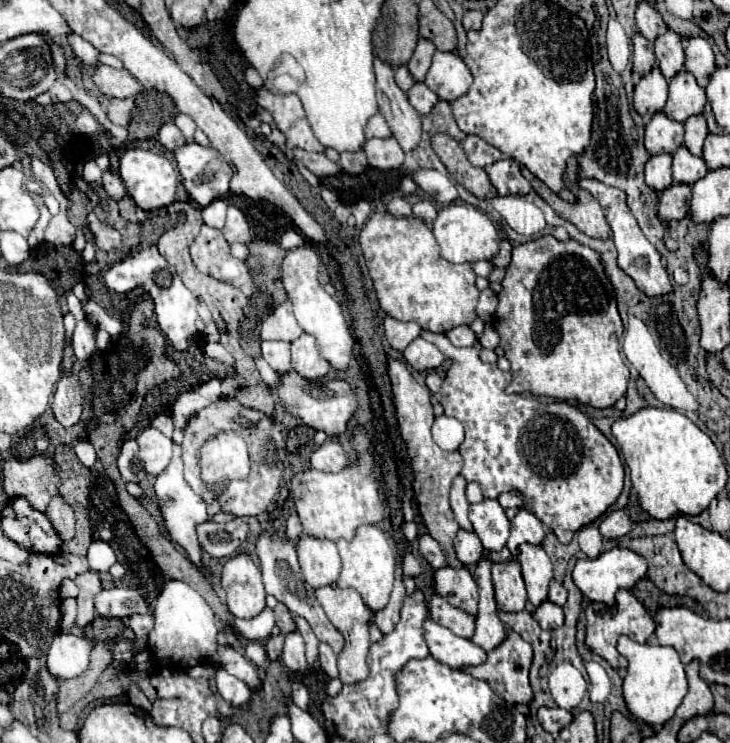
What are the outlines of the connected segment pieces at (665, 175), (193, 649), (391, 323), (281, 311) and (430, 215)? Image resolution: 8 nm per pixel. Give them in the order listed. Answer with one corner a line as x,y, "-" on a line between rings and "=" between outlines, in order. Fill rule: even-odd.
653,155
645,165
645,183
655,191
671,187
671,155
=
167,581
155,603
155,629
149,633
149,651
159,661
169,659
183,667
195,667
217,651
217,617
195,589
183,581
=
385,317
383,327
385,327
385,337
395,351
403,351
415,337
421,335
421,327
417,323
403,323
393,317
=
291,301
281,303
281,305
261,323
261,339
263,339
263,341
267,341
267,339
279,339
279,341
291,343
291,341
297,339
299,335
303,335
303,329
301,329
299,323
295,321
=
417,201
417,203
411,205
411,209
413,209
413,215
417,219
421,219
423,223
427,223
427,225
431,225
437,217
437,209
431,201

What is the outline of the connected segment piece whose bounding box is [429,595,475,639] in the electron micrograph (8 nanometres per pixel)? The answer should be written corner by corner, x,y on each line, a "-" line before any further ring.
433,595
429,599
429,617
435,619
435,623
451,629
455,635
469,639
475,631
475,617
449,605
443,597

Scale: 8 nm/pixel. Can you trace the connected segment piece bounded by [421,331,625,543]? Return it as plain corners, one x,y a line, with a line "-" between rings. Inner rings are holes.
423,331
421,335
429,343
437,345
445,357
453,363
441,389
435,393
437,401
443,405
445,415
455,417
465,427
465,441
459,453
465,461
463,477
471,483
479,483
487,499
497,499
505,491
517,491
523,495
525,509
529,509
537,519
541,519
561,543
569,543
573,533
601,517
619,497
623,489
623,465
617,449
607,441
607,437
589,421
585,413
577,407
557,401
539,403
529,395
507,395
505,387
511,381
509,371
501,371
497,365
483,363
477,349
473,347
453,347
443,333

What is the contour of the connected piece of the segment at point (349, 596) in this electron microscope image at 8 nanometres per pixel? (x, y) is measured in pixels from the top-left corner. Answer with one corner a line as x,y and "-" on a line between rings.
319,587
315,589
315,597
319,601
319,605
323,607
325,615
329,617
329,621
345,635
347,645
345,649
337,655
337,667
339,667
339,679
345,685
351,683
361,683
363,679
367,679
369,675
369,667
365,663
367,651
369,651
369,629
367,623
371,621
373,613
363,605
359,593
355,589
339,589
339,587

